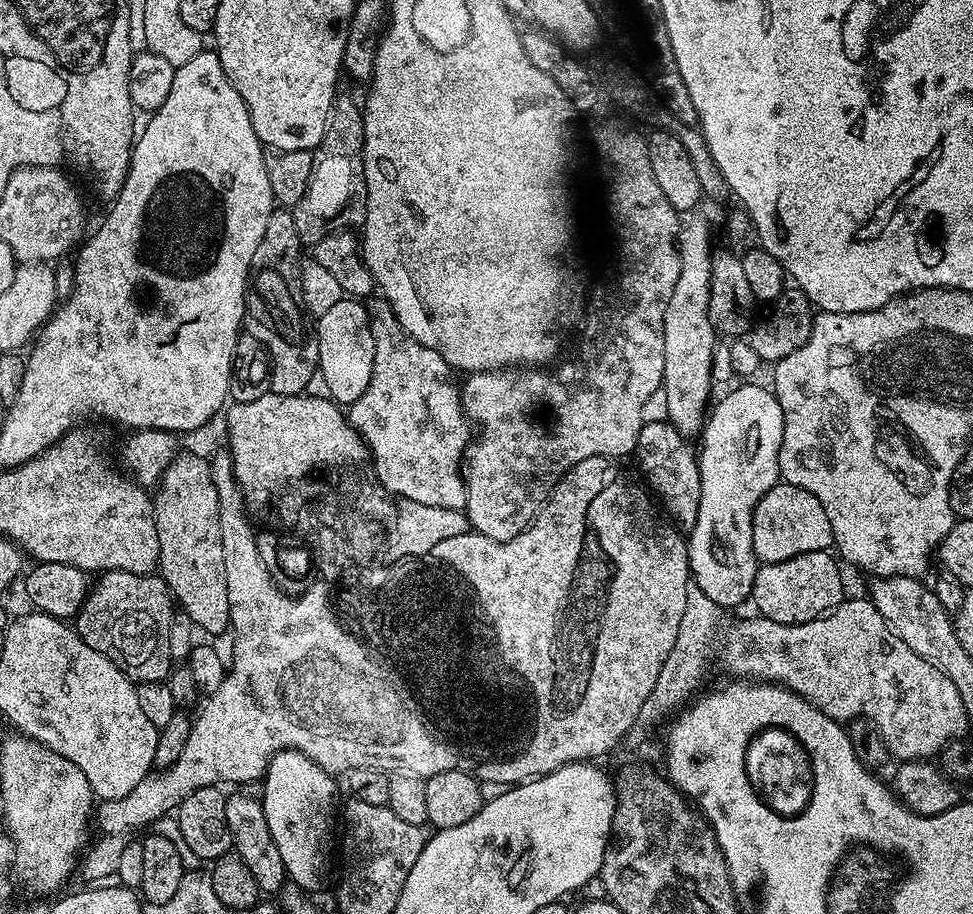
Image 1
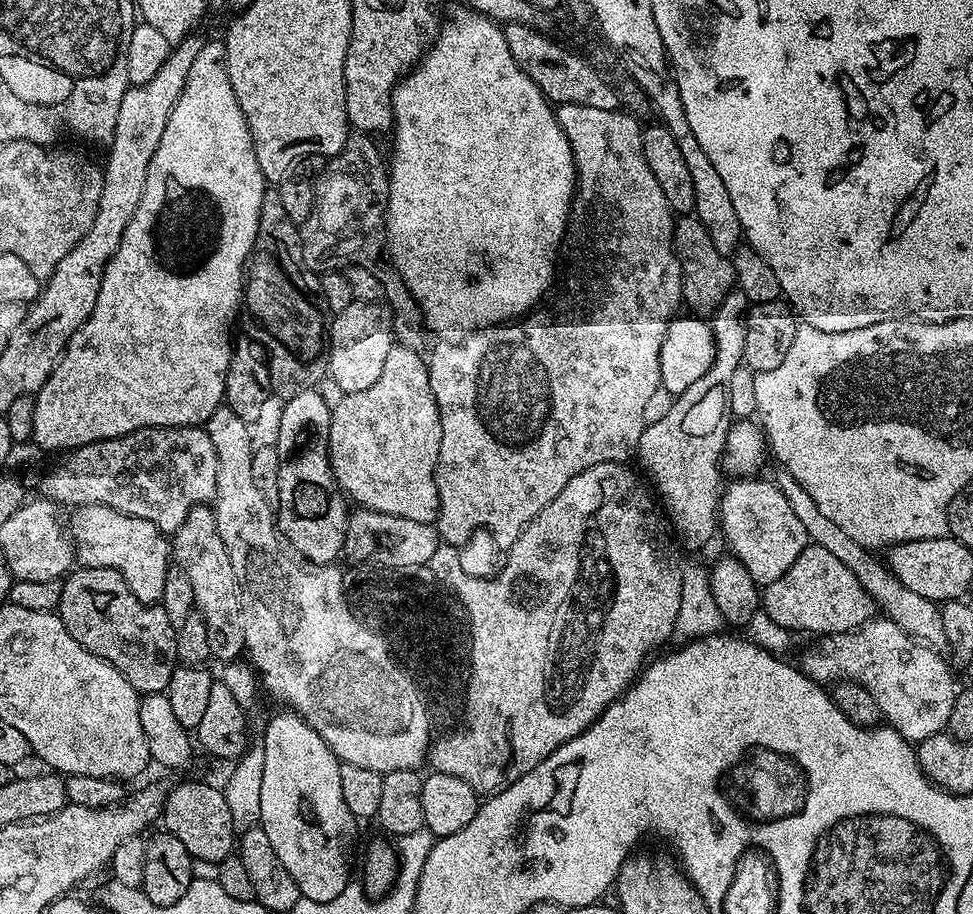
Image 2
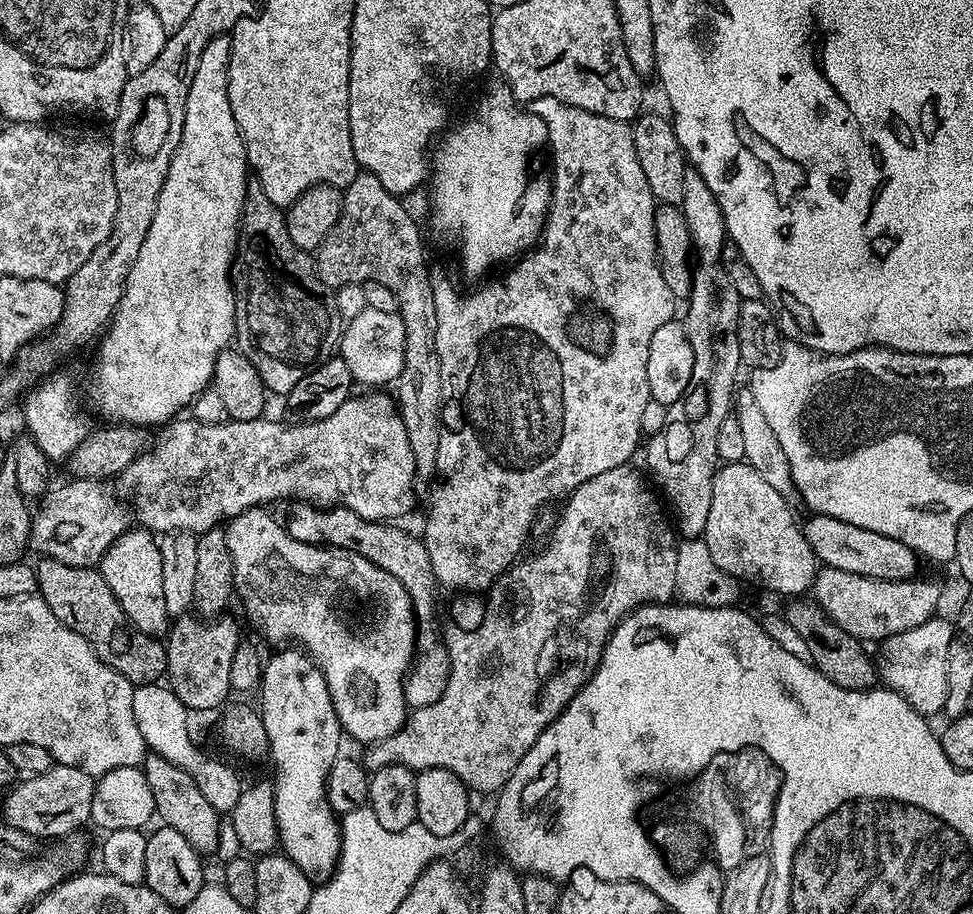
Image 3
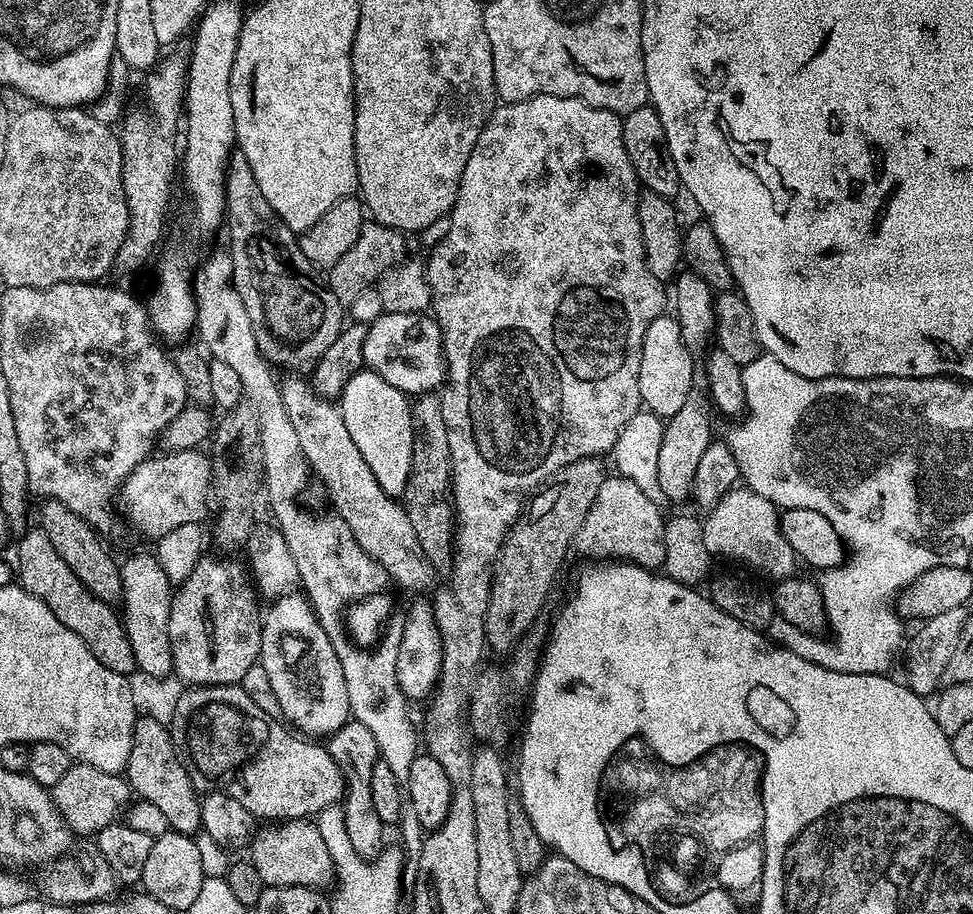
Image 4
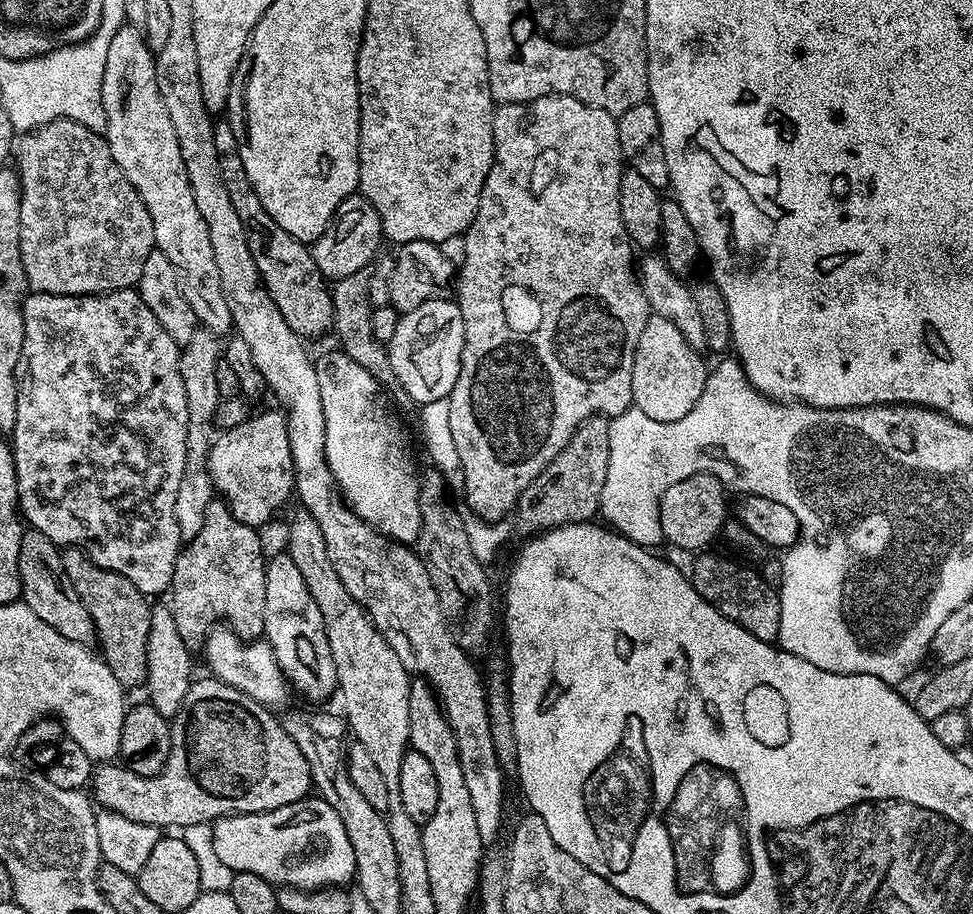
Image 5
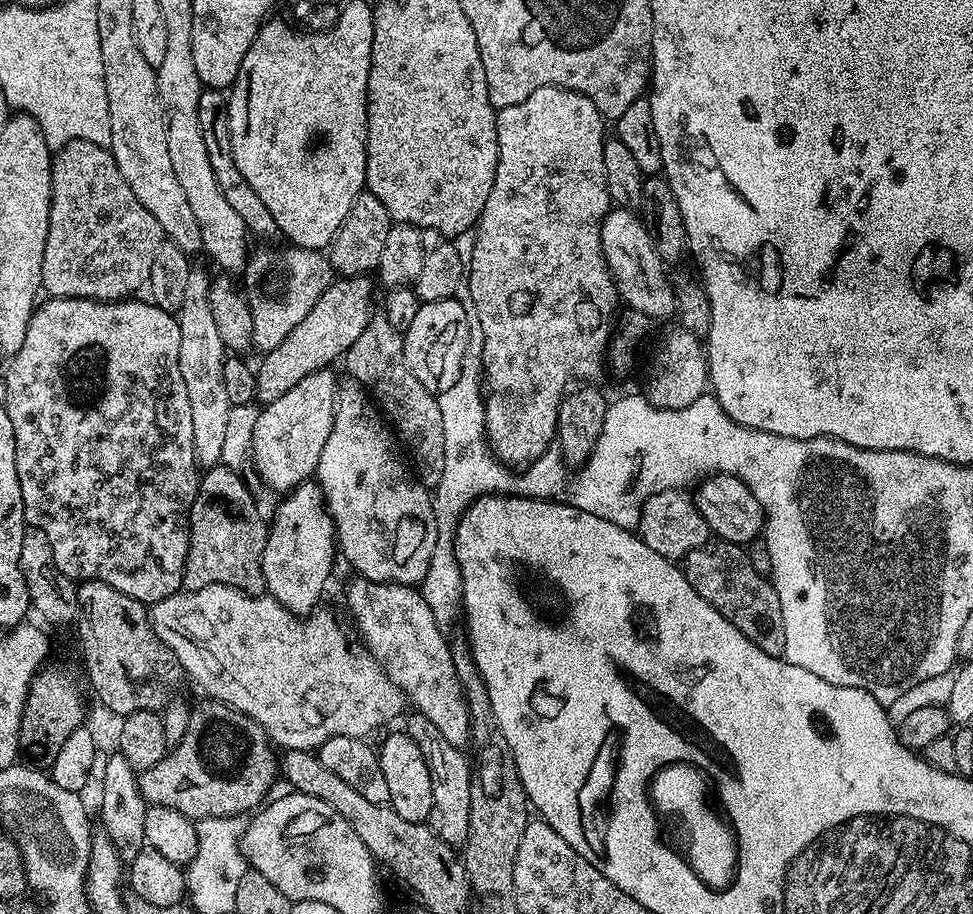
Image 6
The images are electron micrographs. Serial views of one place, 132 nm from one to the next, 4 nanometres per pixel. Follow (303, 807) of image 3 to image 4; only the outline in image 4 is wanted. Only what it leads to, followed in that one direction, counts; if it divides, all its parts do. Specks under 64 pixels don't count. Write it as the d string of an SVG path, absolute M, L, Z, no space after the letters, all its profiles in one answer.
M342 662L336 664L306 664L306 670L288 670L288 668L264 669L266 670L266 678L270 678L270 686L274 690L274 698L278 698L280 716L293 729L296 727L300 731L297 733L303 734L308 738L328 738L331 737L332 733L338 731L343 724L348 723L350 713L348 710L348 695L346 694L346 678L342 674Z

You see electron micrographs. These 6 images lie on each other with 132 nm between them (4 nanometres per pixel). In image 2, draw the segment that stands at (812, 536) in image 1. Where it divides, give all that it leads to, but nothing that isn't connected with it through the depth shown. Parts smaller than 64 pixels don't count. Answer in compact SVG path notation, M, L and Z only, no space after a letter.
M736 478L732 485L723 489L718 513L718 528L728 539L731 555L746 566L750 578L754 578L757 586L770 582L778 582L790 566L794 566L794 558L802 554L809 544L806 526L798 522L794 514L794 506L786 502L786 494L771 479Z

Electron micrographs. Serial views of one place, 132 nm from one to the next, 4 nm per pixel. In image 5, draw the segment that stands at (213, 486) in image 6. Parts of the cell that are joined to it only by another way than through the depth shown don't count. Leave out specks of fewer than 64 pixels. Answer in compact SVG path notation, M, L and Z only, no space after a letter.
M213 498L209 501L202 530L181 547L172 575L170 607L174 614L174 626L178 634L182 634L182 642L186 642L188 648L199 649L208 639L209 632L221 622L242 640L259 640L263 637L266 622L266 555L260 545L260 535L257 529L246 526L246 522L238 522L223 499Z

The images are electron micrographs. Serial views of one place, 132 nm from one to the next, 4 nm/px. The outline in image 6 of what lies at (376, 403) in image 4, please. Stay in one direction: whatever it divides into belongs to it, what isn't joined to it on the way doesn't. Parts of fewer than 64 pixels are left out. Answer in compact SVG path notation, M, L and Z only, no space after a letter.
M353 380L347 383L337 391L334 426L326 446L322 446L322 458L318 458L315 475L332 518L339 555L344 555L349 566L365 580L376 584L420 586L426 578L436 538L432 496L429 489L413 475L411 478L406 470L396 452L398 446L393 431L367 391Z

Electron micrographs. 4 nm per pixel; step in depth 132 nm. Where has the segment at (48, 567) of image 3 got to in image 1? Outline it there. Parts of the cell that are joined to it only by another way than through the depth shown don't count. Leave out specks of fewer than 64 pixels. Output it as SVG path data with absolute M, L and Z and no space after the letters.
M106 572L97 580L100 581L91 585L83 606L74 617L74 627L82 642L86 642L90 650L98 650L98 654L110 658L110 662L114 662L114 666L118 666L118 670L122 670L133 682L159 684L167 681L174 667L170 654L170 626L174 601L166 582L158 574L143 576L129 572Z

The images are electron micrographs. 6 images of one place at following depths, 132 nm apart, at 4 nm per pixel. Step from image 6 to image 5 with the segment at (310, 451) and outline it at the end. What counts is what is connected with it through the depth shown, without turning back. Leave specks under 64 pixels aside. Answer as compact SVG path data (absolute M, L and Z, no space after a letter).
M283 411L260 412L249 415L246 422L233 428L223 429L213 439L207 454L207 472L213 489L222 497L229 512L238 518L238 522L246 522L246 526L260 530L263 524L283 506L294 492L294 473L292 470L292 454L288 437L288 418Z

